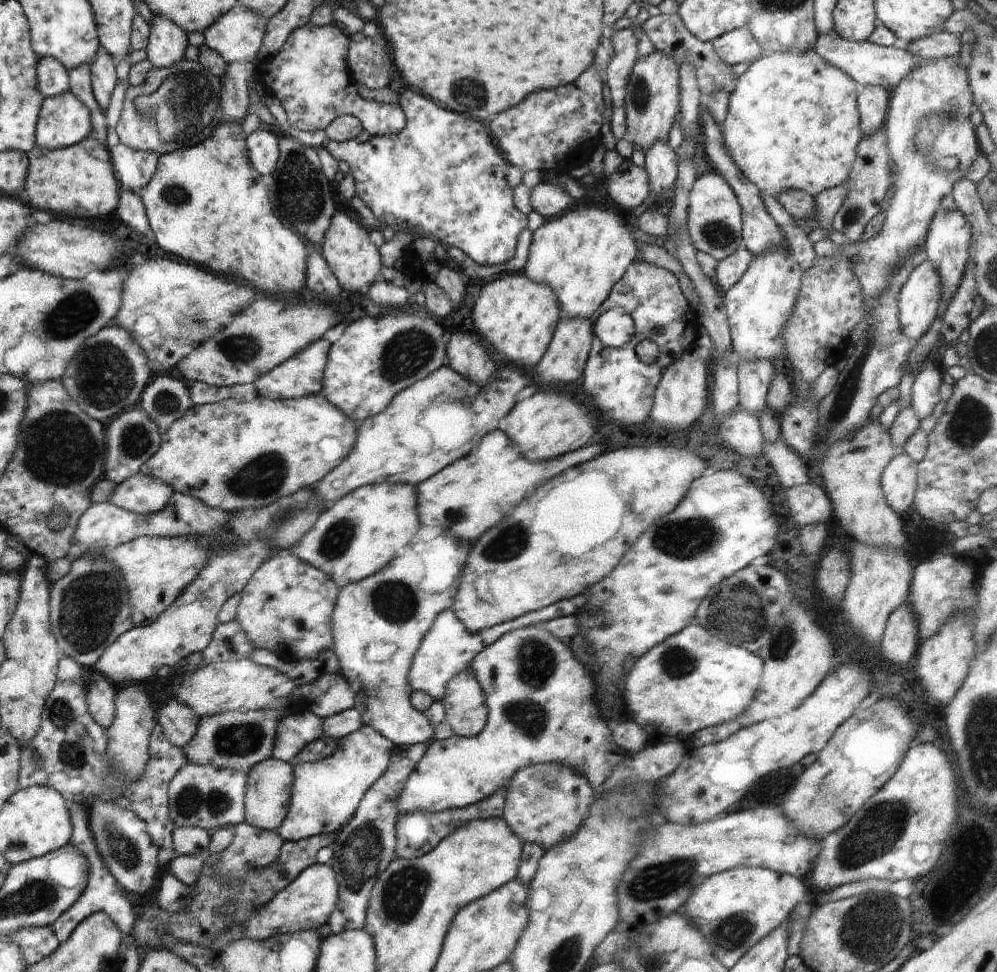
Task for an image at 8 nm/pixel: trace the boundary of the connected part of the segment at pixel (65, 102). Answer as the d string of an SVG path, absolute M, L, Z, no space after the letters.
M72 92L45 98L36 124L40 149L68 148L92 135L90 110Z

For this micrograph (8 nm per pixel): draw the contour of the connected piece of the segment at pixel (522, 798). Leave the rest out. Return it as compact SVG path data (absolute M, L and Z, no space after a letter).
M536 763L520 768L510 778L503 818L522 843L538 844L545 850L578 832L598 796L576 767L558 763Z

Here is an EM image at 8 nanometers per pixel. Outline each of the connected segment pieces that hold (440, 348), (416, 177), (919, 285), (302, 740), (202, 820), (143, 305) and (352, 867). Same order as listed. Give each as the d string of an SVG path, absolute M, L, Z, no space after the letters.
M426 311L358 319L330 345L320 394L356 423L376 416L401 390L444 366L447 340L442 325Z
M407 88L400 90L399 105L406 116L406 126L396 136L371 136L366 142L356 142L349 140L344 142L328 141L325 147L338 162L346 162L350 166L349 173L354 178L356 184L356 196L372 210L374 216L379 220L380 228L394 227L399 230L410 230L416 237L426 236L433 241L442 243L447 249L453 247L466 253L476 264L480 266L490 266L490 264L504 264L514 256L516 241L522 230L527 228L527 216L524 216L516 207L513 206L513 188L506 182L506 172L510 162L503 156L486 126L472 120L470 116L462 116L457 112L450 112L442 106L438 106L434 99L417 94Z
M926 260L914 268L914 272L910 272L908 280L898 293L898 324L902 334L910 340L920 340L928 332L928 328L934 324L934 320L938 320L938 316L943 315L945 305L942 304L942 298L944 298L942 276L938 276L934 264Z
M310 710L282 717L276 728L273 757L282 762L294 763L306 744L322 735L322 719Z
M186 763L168 787L169 816L176 827L200 827L209 832L231 828L245 820L248 771L236 772L212 765Z
M152 258L133 267L126 273L125 303L114 326L134 332L134 324L140 316L150 314L158 328L148 336L137 336L138 344L148 354L153 373L175 369L196 346L200 346L234 320L234 314L254 302L254 292L246 286L226 282L225 277L206 271L193 263L182 260Z
M430 738L424 744L396 746L386 772L368 788L354 816L337 832L336 842L332 845L334 853L328 863L338 880L338 904L334 906L334 912L328 919L334 934L366 926L372 888L380 873L396 857L396 823L401 815L398 812L398 794L404 788L410 772L416 768L416 764L434 741L434 738Z

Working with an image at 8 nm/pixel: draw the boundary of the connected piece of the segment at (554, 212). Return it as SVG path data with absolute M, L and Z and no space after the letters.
M542 181L531 189L532 210L541 214L545 220L566 213L573 206L570 194L564 192L564 188L560 184Z

